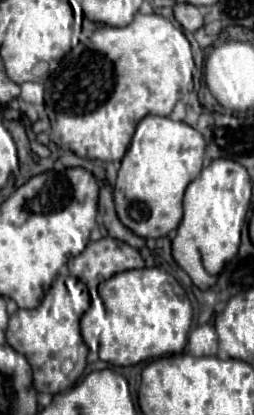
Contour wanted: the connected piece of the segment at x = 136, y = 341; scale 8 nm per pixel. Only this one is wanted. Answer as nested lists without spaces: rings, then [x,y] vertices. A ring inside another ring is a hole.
[[[142,268],[114,274],[98,286],[94,295],[90,295],[82,281],[72,276],[66,278],[64,286],[68,286],[72,292],[74,304],[78,304],[76,308],[88,310],[80,316],[82,338],[90,352],[97,353],[102,361],[132,366],[150,358],[178,354],[184,350],[192,324],[192,306],[178,280],[174,280],[174,276],[166,274],[164,270]],[[82,290],[88,292],[88,308],[86,298],[82,298]]]

